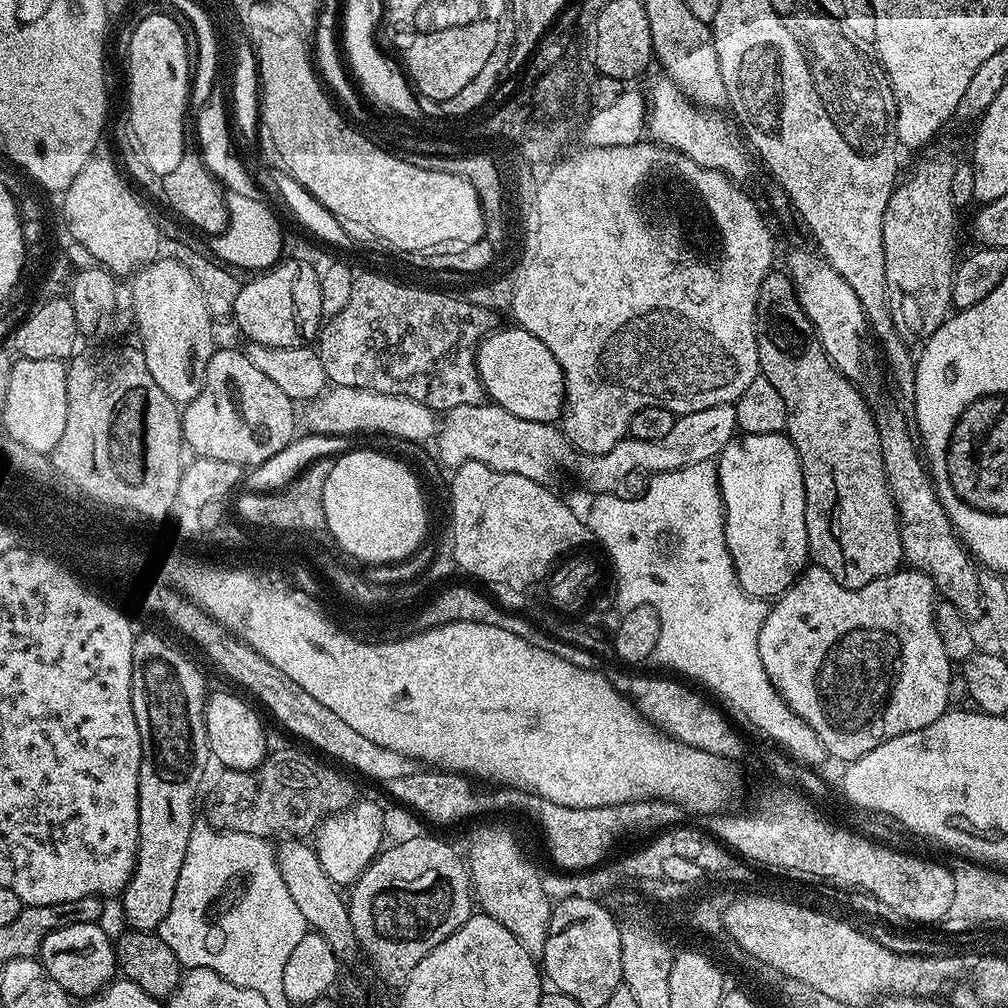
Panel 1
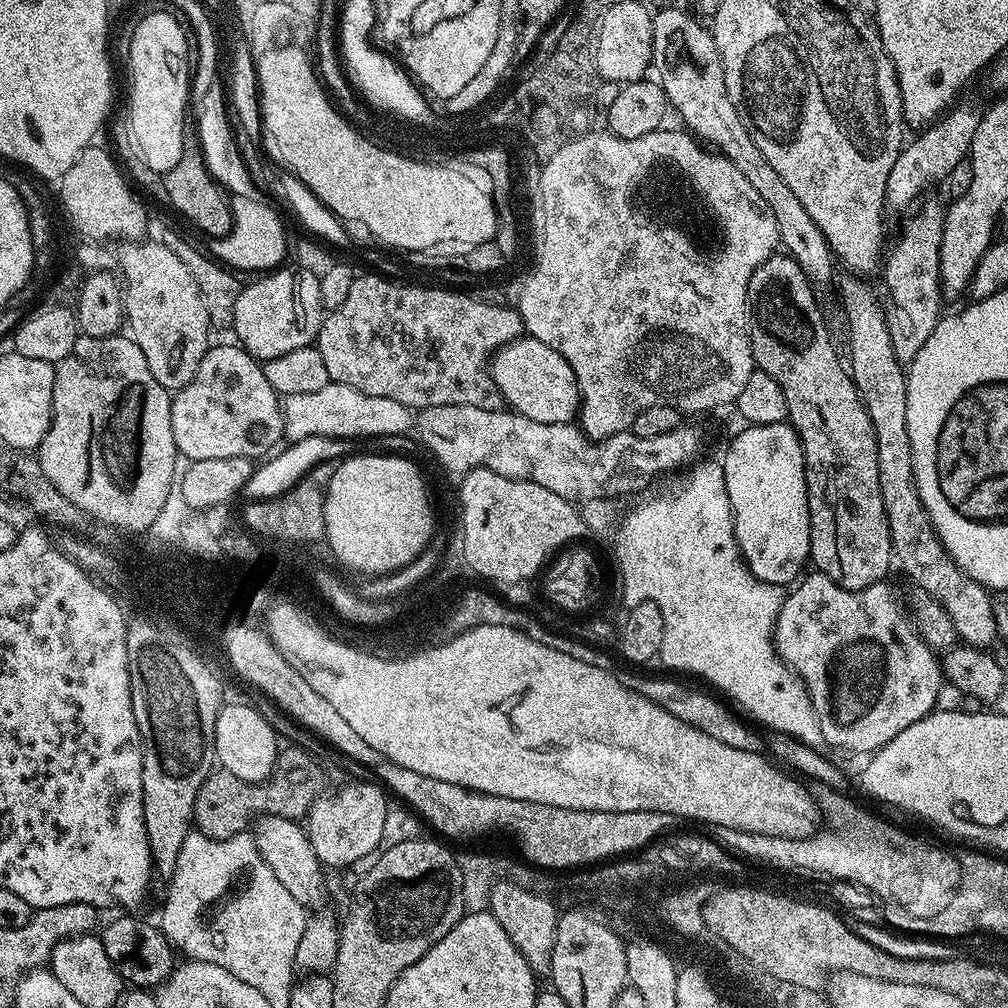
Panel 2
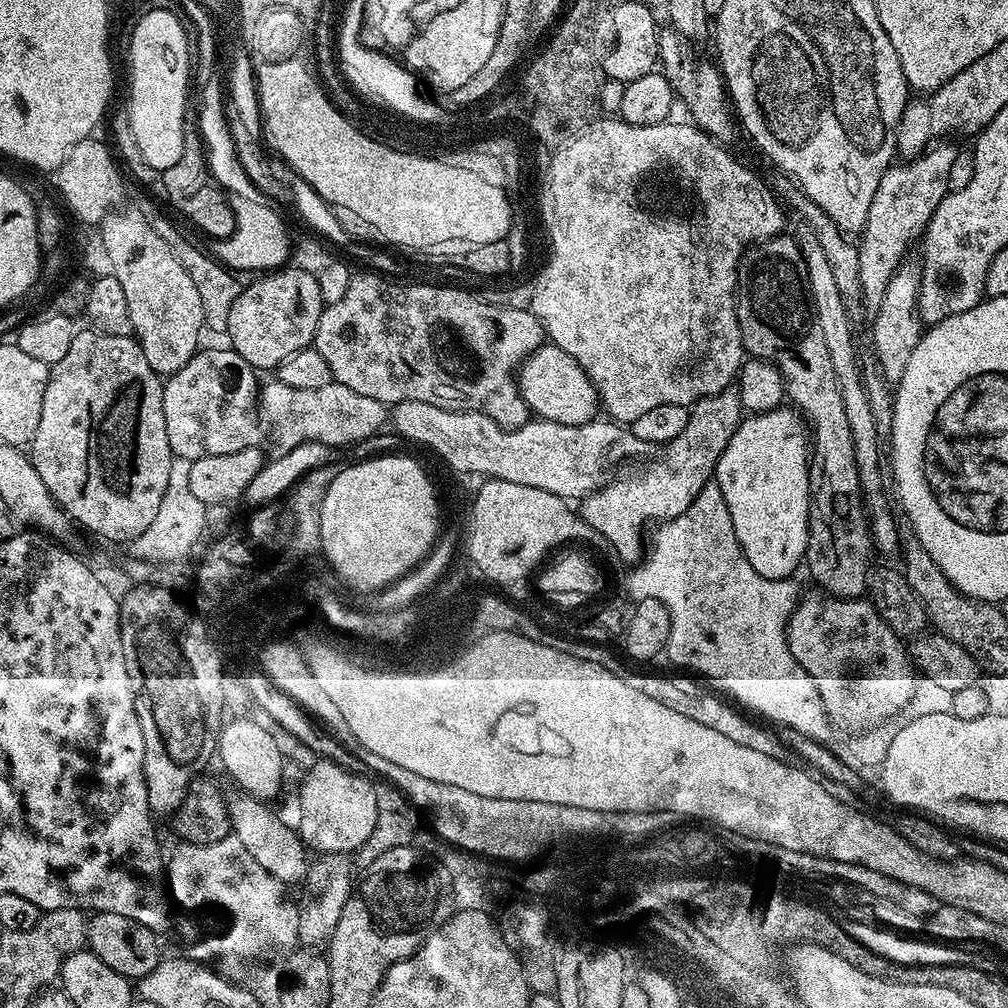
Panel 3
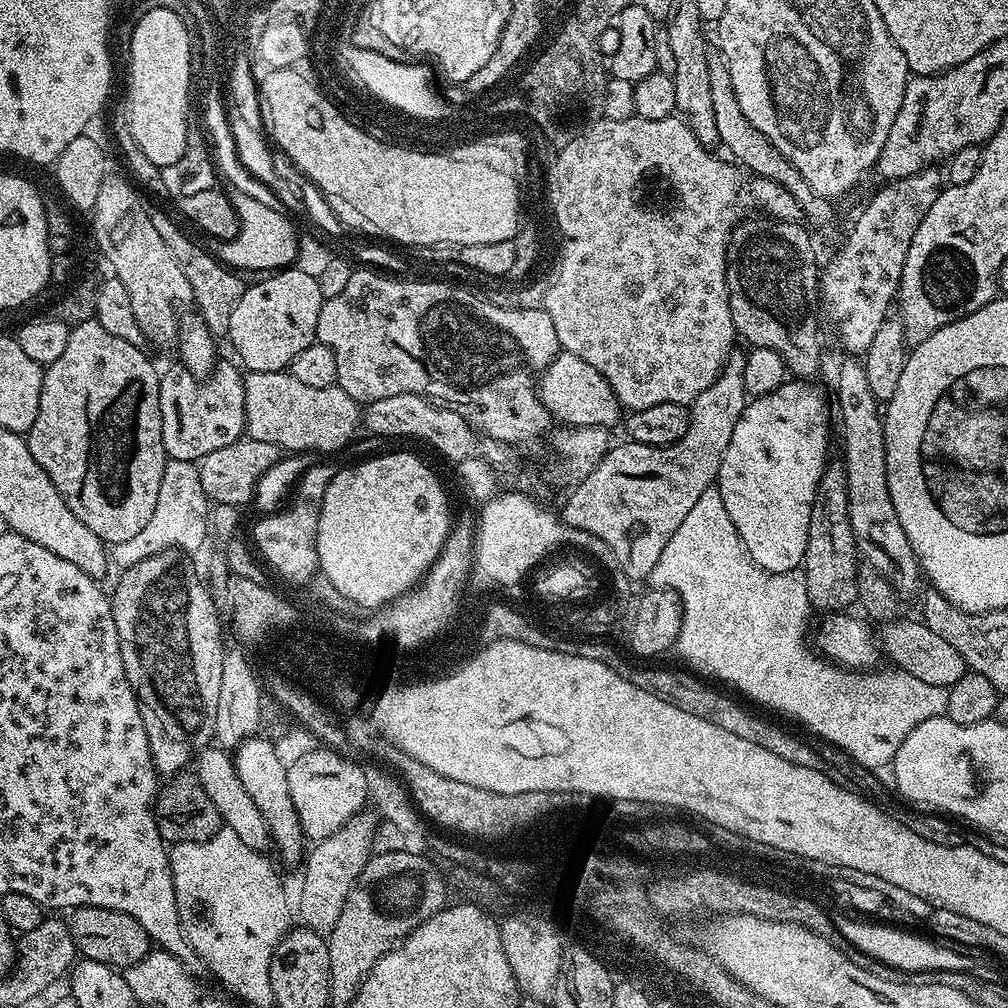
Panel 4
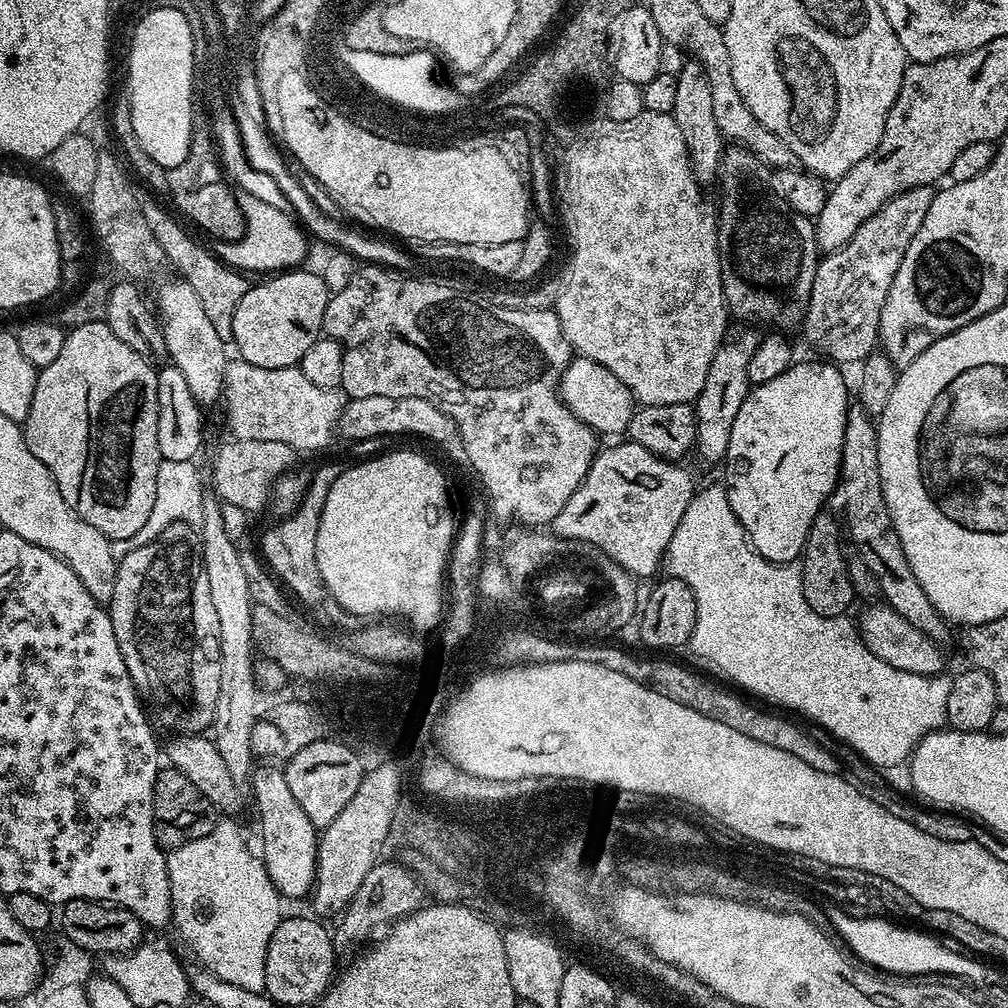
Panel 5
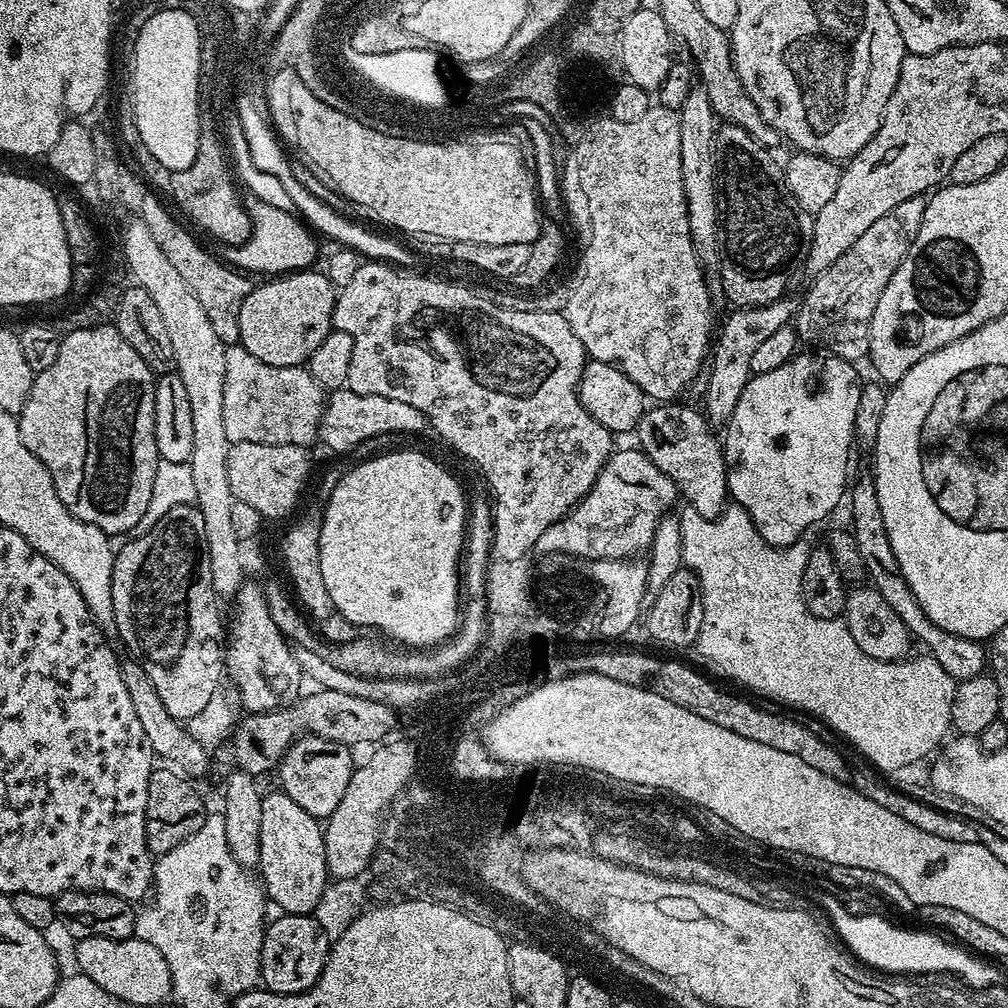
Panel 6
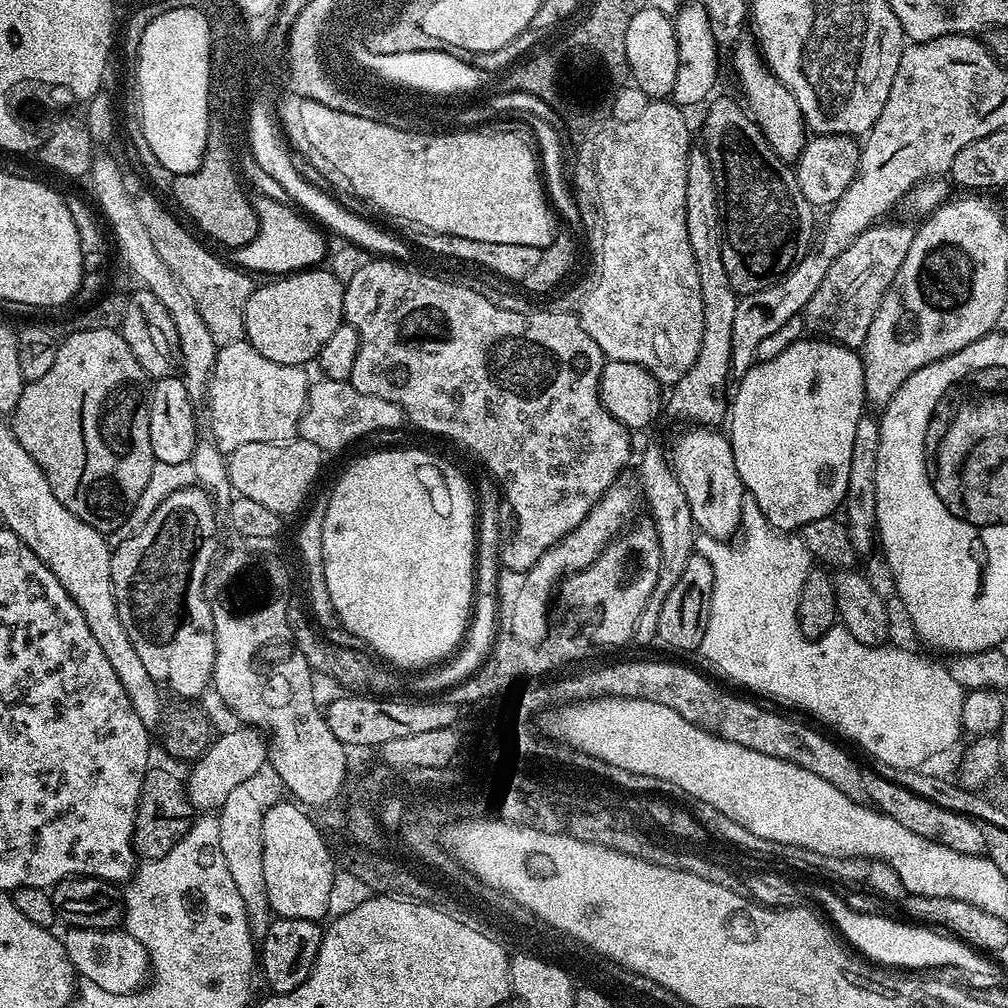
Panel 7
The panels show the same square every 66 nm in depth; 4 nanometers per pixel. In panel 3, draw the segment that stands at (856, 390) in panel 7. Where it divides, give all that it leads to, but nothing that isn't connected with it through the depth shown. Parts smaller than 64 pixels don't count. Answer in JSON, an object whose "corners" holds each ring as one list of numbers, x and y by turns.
{"corners":[[781,406,741,419,716,461,714,482,726,498,744,557,762,578,787,580,808,550,810,428,795,407]]}

